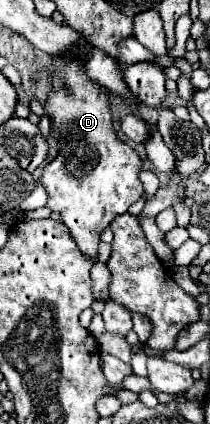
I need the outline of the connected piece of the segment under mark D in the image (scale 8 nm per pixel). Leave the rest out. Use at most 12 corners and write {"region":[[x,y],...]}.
{"region":[[75,58],[51,64],[45,166],[81,254],[143,194],[139,154],[111,128],[109,92]]}

